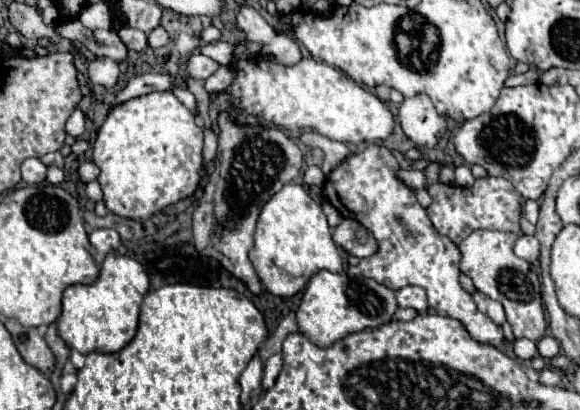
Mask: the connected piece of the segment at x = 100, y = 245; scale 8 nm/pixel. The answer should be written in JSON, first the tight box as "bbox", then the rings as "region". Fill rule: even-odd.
{"bbox":[90,229,120,263],"region":[[[94,229],[90,233],[90,245],[92,257],[102,263],[110,251],[116,251],[120,247],[120,235],[116,229]]]}

